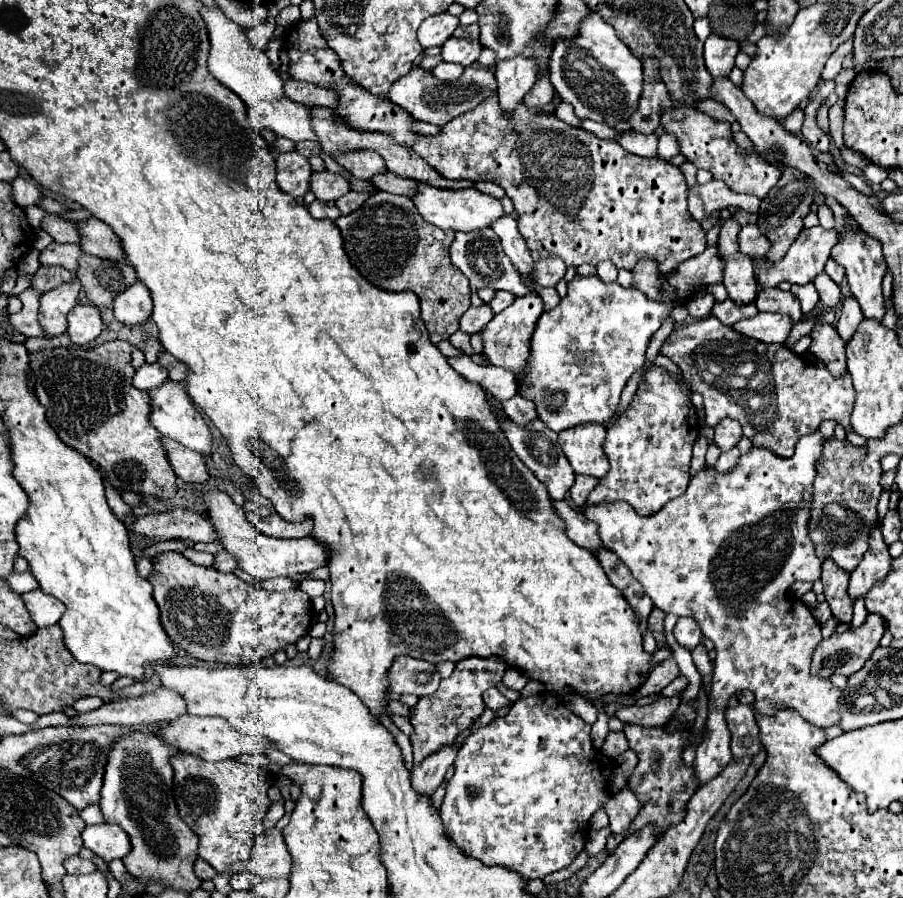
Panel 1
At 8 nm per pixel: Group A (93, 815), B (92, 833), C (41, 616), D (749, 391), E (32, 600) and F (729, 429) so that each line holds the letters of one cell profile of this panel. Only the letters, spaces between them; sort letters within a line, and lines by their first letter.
A
B
C E
D
F

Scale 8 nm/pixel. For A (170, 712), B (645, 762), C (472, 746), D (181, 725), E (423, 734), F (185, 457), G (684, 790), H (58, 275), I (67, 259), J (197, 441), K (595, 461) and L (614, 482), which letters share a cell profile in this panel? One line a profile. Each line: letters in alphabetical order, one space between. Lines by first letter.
A
B G
C
D
E
F
H
I
J
K
L

